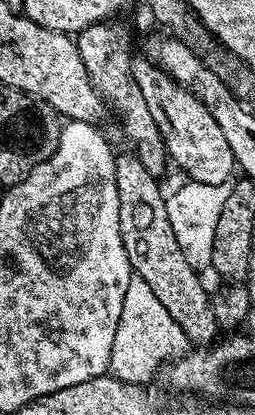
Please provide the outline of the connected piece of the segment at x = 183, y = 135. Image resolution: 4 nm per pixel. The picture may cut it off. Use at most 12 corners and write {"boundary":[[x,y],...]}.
{"boundary":[[148,57],[138,89],[169,159],[222,184],[237,164],[218,120]]}

